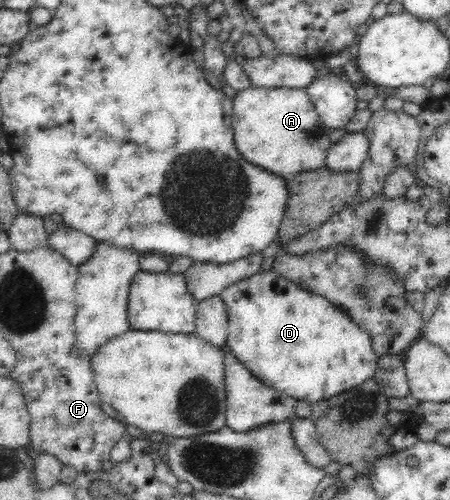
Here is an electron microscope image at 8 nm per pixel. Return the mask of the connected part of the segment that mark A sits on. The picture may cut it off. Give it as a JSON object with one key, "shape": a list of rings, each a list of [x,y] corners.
{"shape":[[[249,87],[232,98],[233,139],[237,153],[267,173],[288,180],[297,173],[324,168],[331,148],[330,129],[320,121],[305,89]]]}

